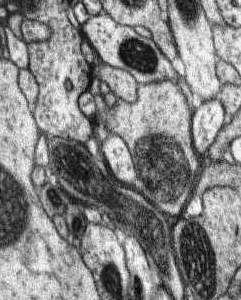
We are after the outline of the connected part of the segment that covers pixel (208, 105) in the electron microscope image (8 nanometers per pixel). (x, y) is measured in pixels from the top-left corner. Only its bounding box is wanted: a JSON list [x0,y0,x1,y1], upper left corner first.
[193,97,225,156]

